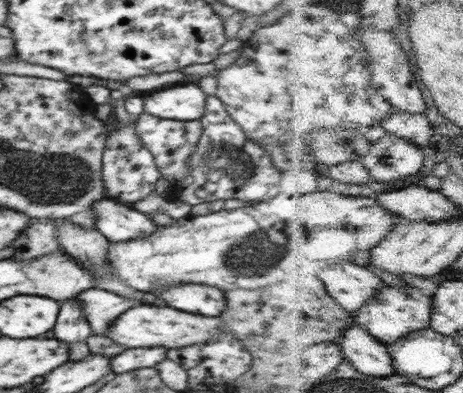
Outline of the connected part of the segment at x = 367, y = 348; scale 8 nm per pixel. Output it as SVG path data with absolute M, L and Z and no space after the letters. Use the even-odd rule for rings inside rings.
M357 324L346 331L345 341L341 344L345 357L353 361L354 365L372 377L392 377L397 374L397 365L395 364L393 354L388 344L379 341L373 337L372 333L364 325Z

